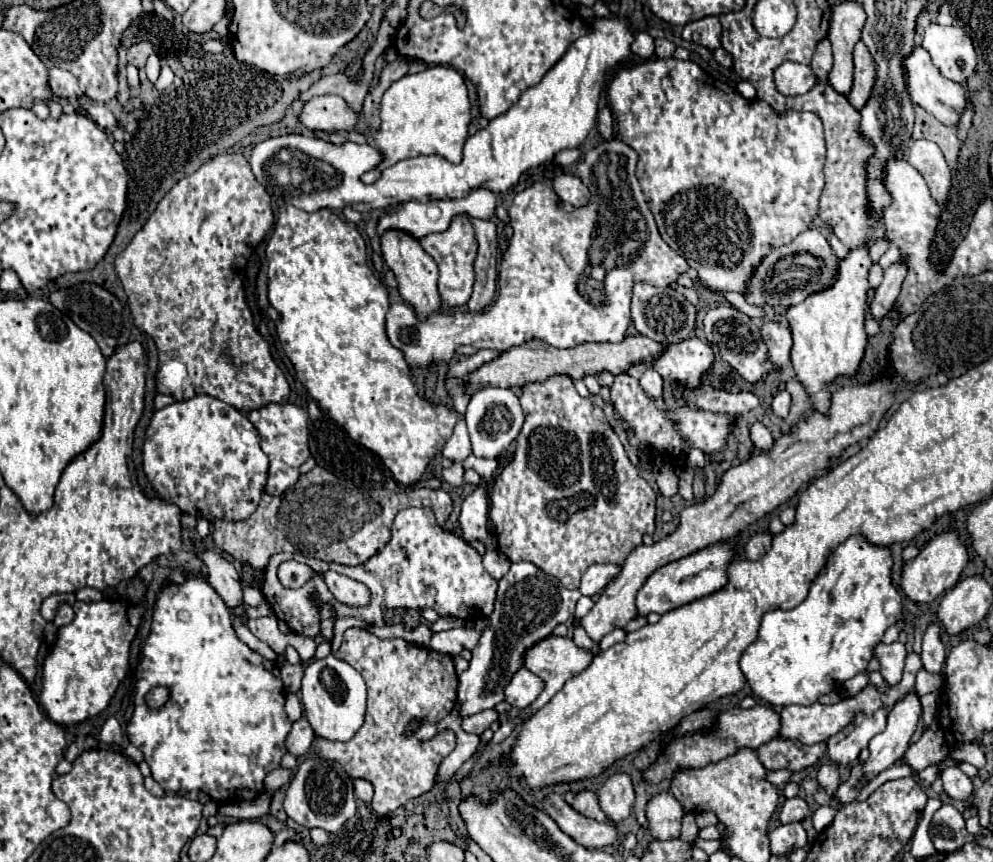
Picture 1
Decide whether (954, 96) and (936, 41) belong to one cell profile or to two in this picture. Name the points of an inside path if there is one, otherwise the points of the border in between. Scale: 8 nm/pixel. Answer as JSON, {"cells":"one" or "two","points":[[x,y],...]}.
{"cells":"two","points":[[921,44],[923,48],[927,49],[933,64],[945,78],[959,84],[965,84]]}

